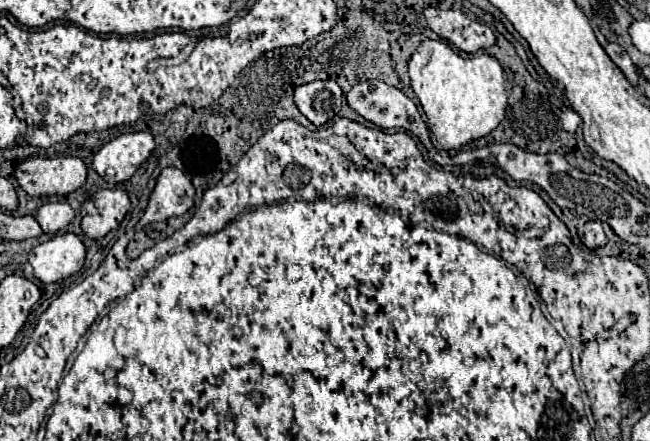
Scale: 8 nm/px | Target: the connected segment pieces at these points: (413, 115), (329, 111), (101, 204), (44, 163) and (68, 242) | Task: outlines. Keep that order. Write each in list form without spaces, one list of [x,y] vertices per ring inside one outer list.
[[[362,81],[362,83],[354,85],[354,87],[350,89],[350,93],[346,93],[346,101],[348,101],[348,105],[350,105],[356,113],[360,113],[366,121],[378,125],[380,129],[406,129],[406,131],[410,131],[412,135],[416,135],[416,137],[422,141],[422,145],[424,145],[426,149],[430,149],[430,159],[432,159],[432,155],[434,155],[436,149],[434,149],[434,145],[432,145],[432,141],[430,141],[428,127],[426,127],[420,111],[416,109],[414,101],[410,101],[400,89],[396,89],[396,87],[392,87],[392,85],[386,85],[386,83],[382,83],[382,81]]]
[[[312,81],[294,89],[298,109],[316,127],[332,121],[342,107],[342,89],[336,81]]]
[[[102,189],[88,203],[82,205],[82,223],[80,223],[80,227],[82,227],[86,237],[102,239],[108,231],[112,231],[120,225],[120,221],[126,217],[130,207],[132,205],[130,205],[130,199],[128,199],[126,191],[122,191],[122,189]]]
[[[32,157],[16,167],[16,177],[30,197],[68,195],[84,185],[86,165],[78,157]]]
[[[74,233],[56,235],[46,243],[34,247],[28,255],[28,263],[34,269],[34,277],[42,283],[56,283],[78,273],[84,265],[86,247]]]

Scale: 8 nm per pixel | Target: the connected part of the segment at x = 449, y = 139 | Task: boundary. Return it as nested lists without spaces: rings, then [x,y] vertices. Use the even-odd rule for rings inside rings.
[[[424,41],[408,63],[408,74],[412,89],[428,117],[428,127],[444,151],[460,149],[466,143],[492,133],[504,119],[504,71],[488,53],[462,55],[444,41]]]

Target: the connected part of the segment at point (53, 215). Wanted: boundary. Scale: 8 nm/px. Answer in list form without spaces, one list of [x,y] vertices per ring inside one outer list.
[[[48,201],[44,203],[38,213],[36,213],[36,221],[38,225],[42,227],[44,233],[48,235],[54,235],[58,233],[60,229],[64,229],[70,221],[74,219],[74,211],[68,203],[62,203],[62,201]]]

